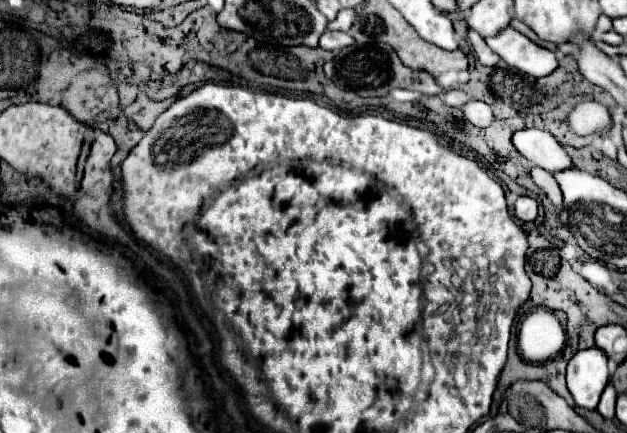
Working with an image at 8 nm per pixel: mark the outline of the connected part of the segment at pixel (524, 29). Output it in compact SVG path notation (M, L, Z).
M513 19L513 21L511 21L511 27L515 27L517 31L521 31L523 35L527 35L527 37L529 37L531 41L535 41L537 45L543 45L543 47L551 47L553 51L557 51L557 47L553 47L553 45L549 45L549 43L545 43L545 41L541 41L541 39L537 37L537 33L535 33L535 31L533 31L531 27L527 27L527 25L523 23L523 21L519 21L519 19Z

